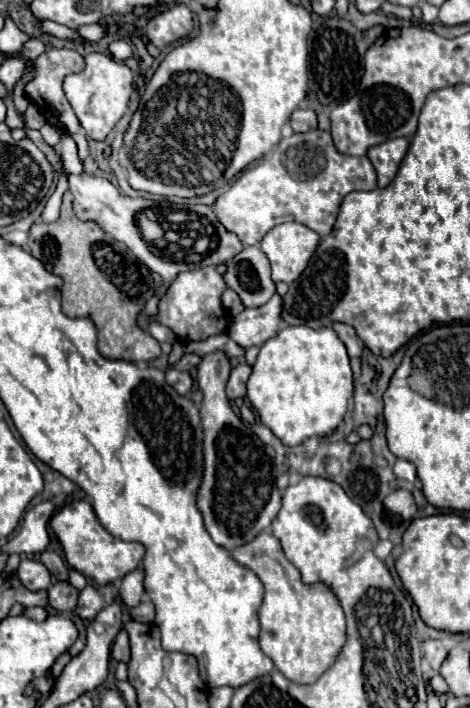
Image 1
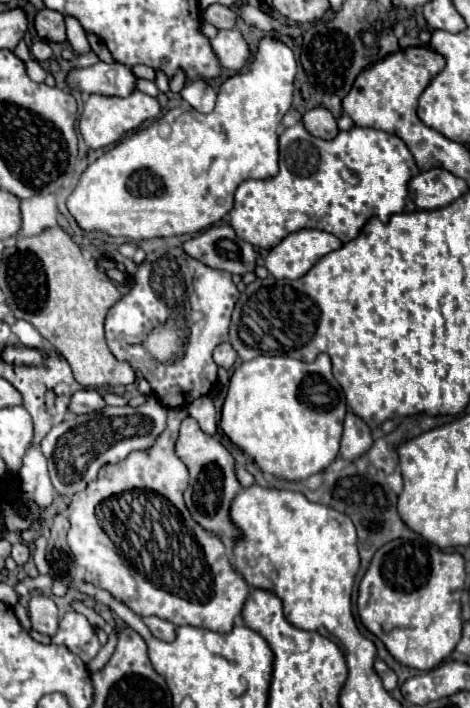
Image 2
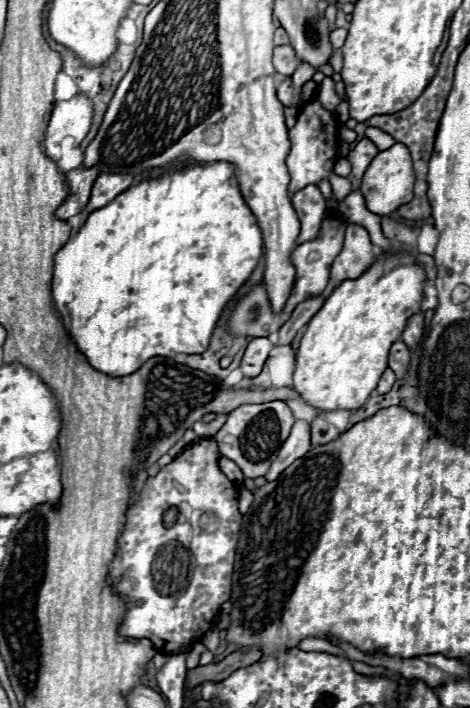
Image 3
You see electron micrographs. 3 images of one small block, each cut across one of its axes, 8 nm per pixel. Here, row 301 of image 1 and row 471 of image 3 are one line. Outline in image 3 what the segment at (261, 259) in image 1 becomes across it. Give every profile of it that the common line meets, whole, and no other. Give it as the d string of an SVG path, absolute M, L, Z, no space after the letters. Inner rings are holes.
M262 402L262 404L240 404L228 414L226 424L216 432L216 442L220 446L220 454L236 462L242 470L244 478L262 478L268 474L270 464L276 460L280 446L288 438L294 426L294 416L286 402Z

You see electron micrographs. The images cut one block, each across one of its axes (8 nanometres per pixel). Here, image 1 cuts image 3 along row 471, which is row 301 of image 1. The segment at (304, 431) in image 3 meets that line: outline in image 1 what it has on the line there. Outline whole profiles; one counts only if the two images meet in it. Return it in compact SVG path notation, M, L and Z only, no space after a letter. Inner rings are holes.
M274 294L268 304L260 308L246 308L234 316L228 334L234 342L244 348L262 346L266 340L274 338L282 326L282 296Z

